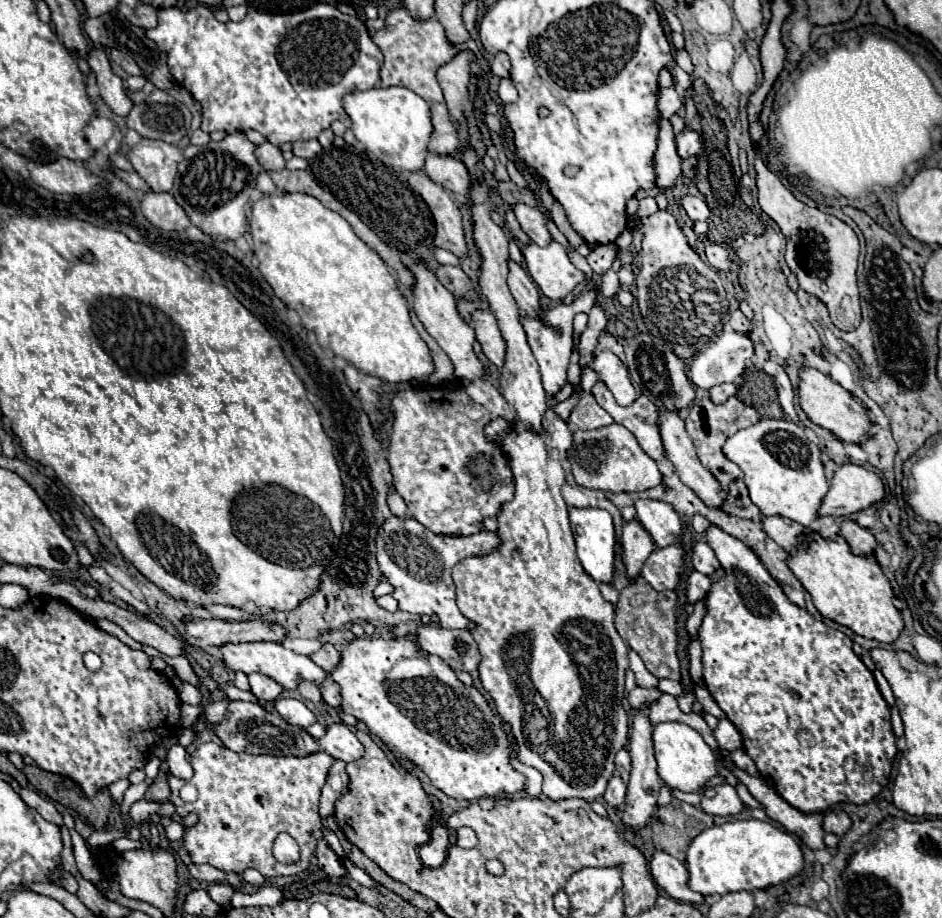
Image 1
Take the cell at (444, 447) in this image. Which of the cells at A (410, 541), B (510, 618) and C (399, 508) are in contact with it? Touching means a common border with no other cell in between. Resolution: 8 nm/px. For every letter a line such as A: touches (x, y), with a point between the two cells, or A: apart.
A: touches (441, 533)
B: touches (505, 454)
C: touches (402, 499)

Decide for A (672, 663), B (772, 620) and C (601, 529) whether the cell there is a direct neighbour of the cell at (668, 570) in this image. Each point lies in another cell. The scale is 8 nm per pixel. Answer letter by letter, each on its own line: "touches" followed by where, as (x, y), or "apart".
A: touches (654, 587)
B: apart
C: apart

